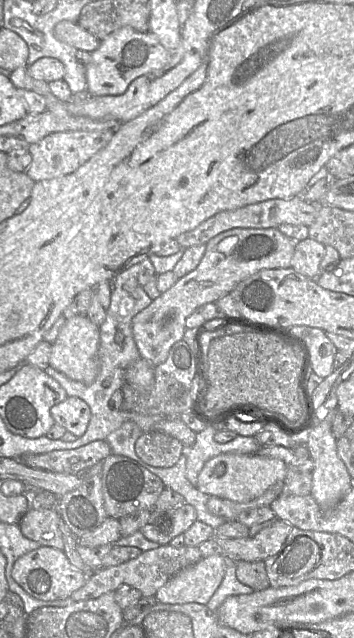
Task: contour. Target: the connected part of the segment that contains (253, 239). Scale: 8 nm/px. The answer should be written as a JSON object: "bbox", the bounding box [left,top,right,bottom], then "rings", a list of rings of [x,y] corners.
{"bbox":[132,228,299,366],"rings":[[[233,228],[210,239],[197,267],[179,278],[170,289],[161,293],[149,306],[133,317],[132,334],[141,357],[154,366],[165,362],[171,347],[183,339],[186,331],[185,321],[189,315],[204,304],[216,302],[235,289],[241,281],[260,270],[291,267],[296,242],[299,241],[286,236],[278,228]]]}

